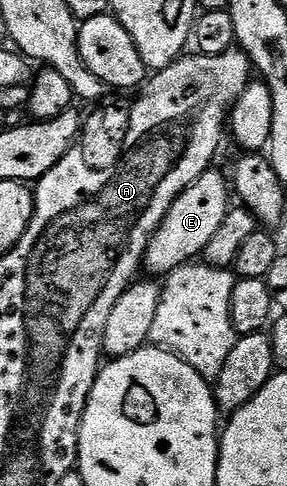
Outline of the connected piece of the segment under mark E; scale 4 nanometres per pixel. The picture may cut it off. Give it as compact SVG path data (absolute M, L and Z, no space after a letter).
M208 171L201 175L201 179L197 179L187 188L185 192L173 203L173 207L169 207L169 211L165 215L165 219L161 223L161 227L153 235L153 239L147 248L147 256L145 258L145 269L151 275L166 275L179 269L183 265L194 262L196 258L202 254L205 247L209 247L209 239L213 239L213 235L217 232L217 227L221 227L221 223L225 223L225 215L227 210L233 205L233 189L221 174L216 171Z

